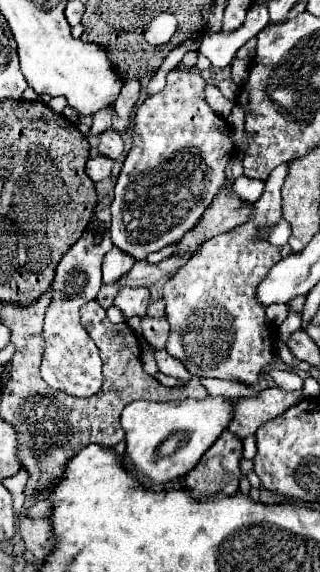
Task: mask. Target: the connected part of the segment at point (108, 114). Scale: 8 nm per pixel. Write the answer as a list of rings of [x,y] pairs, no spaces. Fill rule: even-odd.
[[[103,109],[101,113],[95,113],[93,115],[93,123],[91,123],[91,129],[89,129],[89,137],[93,135],[99,135],[101,131],[109,129],[111,127],[111,121],[115,117],[115,111],[113,109]]]

